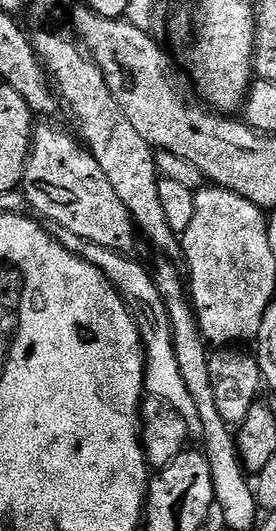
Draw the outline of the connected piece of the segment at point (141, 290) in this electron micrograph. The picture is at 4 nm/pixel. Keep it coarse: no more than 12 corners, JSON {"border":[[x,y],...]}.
{"border":[[72,230],[52,234],[99,268],[130,305],[146,352],[146,392],[201,441],[204,425],[176,363],[151,269]]}

